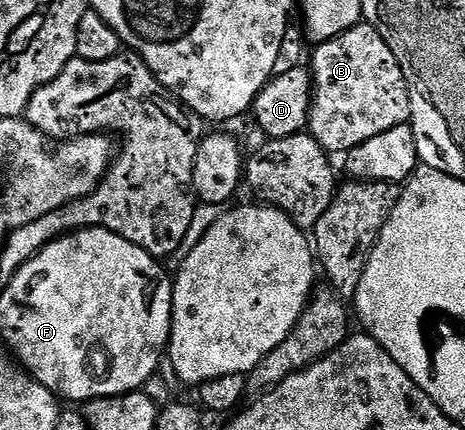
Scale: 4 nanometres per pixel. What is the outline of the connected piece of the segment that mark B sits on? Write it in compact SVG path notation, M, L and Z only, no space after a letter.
M360 21L345 33L325 40L314 49L316 51L312 53L311 63L309 62L309 71L313 76L309 134L324 151L346 153L369 141L371 135L389 133L389 129L410 120L411 94L407 88L405 73L401 73L397 57L393 57L389 45L385 45L377 29L373 29L366 21Z

